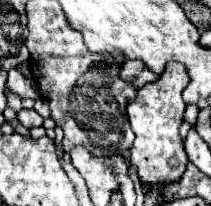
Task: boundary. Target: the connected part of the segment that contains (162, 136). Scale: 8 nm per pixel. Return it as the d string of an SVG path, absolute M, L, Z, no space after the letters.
M168 62L164 74L156 82L142 86L136 98L130 100L126 106L130 126L136 134L134 144L130 148L130 164L136 166L138 176L144 184L176 182L186 170L188 156L184 152L178 128L184 120L186 104L182 100L182 90L188 82L190 78L186 74L186 68L180 62Z

